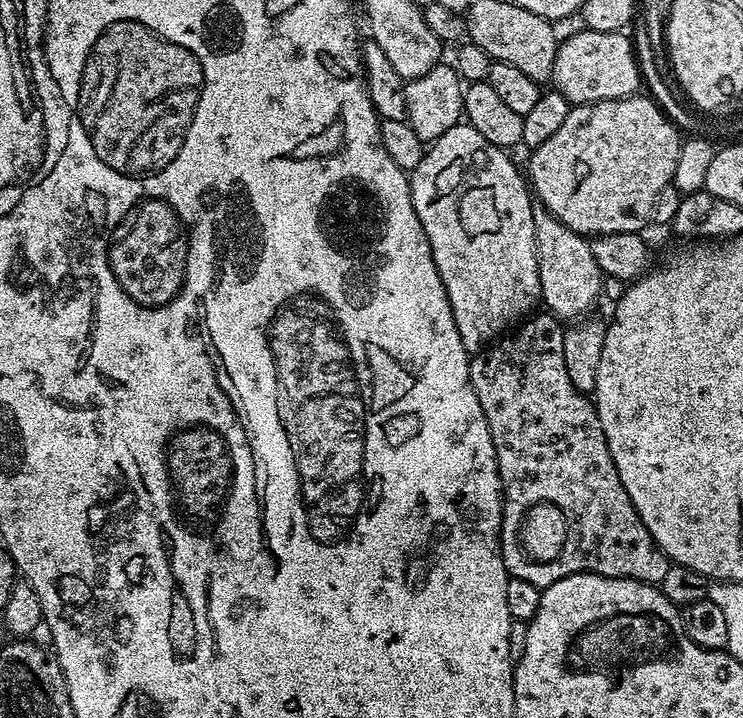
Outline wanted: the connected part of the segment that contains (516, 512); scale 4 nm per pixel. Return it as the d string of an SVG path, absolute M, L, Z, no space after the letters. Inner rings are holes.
M543 314L543 315L544 315L544 316L536 316L536 315L533 315L533 316L532 316L532 317L531 317L531 318L528 318L528 319L525 319L525 320L524 320L524 321L523 321L523 323L521 323L521 324L520 324L520 325L519 325L519 327L517 327L517 328L516 328L516 329L515 329L515 331L513 331L513 332L512 332L512 333L511 333L511 334L508 334L508 335L505 335L505 336L504 336L504 337L503 337L503 338L500 338L500 339L497 339L497 340L496 340L496 341L495 341L495 343L493 343L493 344L492 344L492 345L491 345L491 346L488 346L488 347L485 347L485 348L484 348L484 349L483 349L483 350L481 350L481 351L479 351L479 352L477 352L477 353L475 353L475 355L473 355L473 356L472 356L472 357L471 357L471 360L470 360L470 382L471 382L471 383L472 383L472 389L473 389L473 390L474 390L474 394L478 394L478 402L479 402L479 403L480 403L480 405L481 405L481 406L482 406L482 414L486 414L486 422L487 422L487 423L488 423L488 425L489 425L489 426L490 426L490 438L491 438L491 439L492 439L492 441L493 441L493 442L494 442L494 450L495 450L495 451L496 451L496 461L497 461L497 462L498 462L498 470L499 470L499 471L500 471L500 486L501 486L501 489L504 489L504 490L508 490L508 487L510 487L510 486L511 486L511 484L549 484L549 486L550 486L550 487L552 487L552 489L550 489L550 490L549 490L549 492L548 492L548 496L549 496L549 498L550 498L550 499L552 499L552 500L553 500L553 502L554 502L554 503L556 503L556 504L557 504L557 506L558 506L558 507L560 507L560 512L561 512L561 514L562 514L562 515L564 515L564 525L562 525L562 526L561 526L561 528L560 528L560 533L558 533L558 534L557 534L557 536L552 536L552 537L550 537L550 538L549 538L549 540L547 540L547 538L546 538L546 537L544 537L544 536L540 536L540 528L539 528L539 524L544 524L544 523L546 523L546 522L547 522L547 520L548 520L548 516L547 516L547 514L546 514L546 513L544 513L544 512L540 512L540 513L538 513L538 514L537 514L537 516L532 516L532 517L530 517L530 518L529 518L529 520L528 520L528 525L526 525L526 526L525 526L525 528L524 528L524 524L523 524L523 520L524 520L524 508L523 508L523 506L522 506L522 505L520 505L520 504L519 504L519 502L518 502L518 501L516 501L516 500L512 500L512 501L511 501L511 500L510 500L510 499L509 499L509 500L508 500L508 501L507 501L507 503L505 503L505 505L504 505L504 517L503 517L503 518L502 518L502 522L501 522L501 523L500 523L500 546L501 546L501 549L503 549L503 554L504 554L504 564L505 564L505 565L506 565L506 567L507 567L507 568L508 568L508 574L509 574L509 577L512 577L512 578L515 578L515 579L517 579L517 580L525 580L525 581L526 581L526 582L530 582L530 583L531 583L531 584L533 584L533 585L534 585L534 587L536 587L536 588L538 588L538 589L541 589L541 590L543 590L543 589L546 589L546 588L549 588L549 587L550 587L550 585L551 585L551 584L553 584L553 583L554 583L554 582L558 582L558 581L559 581L559 580L561 580L561 579L562 579L562 578L566 578L566 577L567 577L567 576L569 576L569 575L570 575L570 574L578 574L578 573L579 573L579 572L593 572L593 573L594 573L594 574L598 574L598 575L599 575L599 576L609 576L609 577L610 577L610 578L630 578L630 579L631 579L631 580L637 580L637 581L638 581L638 582L646 582L646 583L647 583L647 584L654 584L654 585L657 585L657 586L658 586L658 585L659 585L659 584L660 584L660 583L661 583L661 582L662 582L662 578L663 578L663 577L664 577L664 575L666 575L666 570L667 570L667 569L668 569L668 566L669 566L669 563L670 563L670 561L669 561L669 559L668 559L668 557L667 557L667 556L665 556L665 554L664 554L664 551L663 551L663 550L661 550L661 548L657 548L657 547L656 547L656 543L654 543L654 541L652 541L652 535L651 535L651 534L650 534L650 530L646 530L646 526L642 526L642 518L638 518L638 510L634 510L634 502L630 502L630 494L626 494L626 486L622 486L622 478L618 478L618 466L614 466L614 458L610 458L610 446L606 446L606 434L602 434L602 422L598 422L598 414L597 414L597 413L596 413L596 406L595 406L595 403L593 403L593 401L592 401L592 400L591 400L591 399L589 399L589 397L588 397L588 396L587 396L587 395L585 395L585 393L582 393L582 392L579 392L579 391L578 391L578 390L577 390L577 388L576 388L576 387L575 387L575 386L574 386L574 382L570 382L570 374L566 374L566 358L562 358L562 342L563 342L563 341L564 341L564 333L565 333L565 331L566 331L566 328L565 328L565 325L564 325L564 324L563 324L563 323L561 323L561 321L559 321L559 320L557 320L557 319L556 319L556 317L555 317L555 316L553 316L553 315L551 315L551 314ZM523 528L524 528L524 544L525 544L525 546L526 546L526 547L528 547L528 552L523 552L523 550L522 550L522 549L520 549L520 531L522 531L522 530L523 530Z

